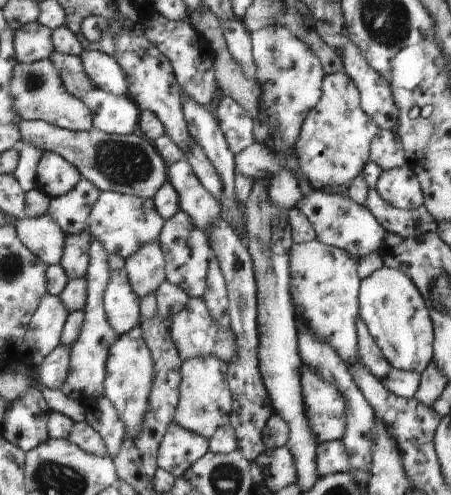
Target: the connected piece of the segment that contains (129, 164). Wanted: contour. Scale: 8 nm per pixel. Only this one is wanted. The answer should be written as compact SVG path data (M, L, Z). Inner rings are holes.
M22 119L19 126L21 142L33 144L42 152L50 151L75 166L82 179L89 180L101 191L114 191L152 199L167 181L165 160L158 154L151 141L141 133L117 135L91 128L87 131L71 131L42 120Z

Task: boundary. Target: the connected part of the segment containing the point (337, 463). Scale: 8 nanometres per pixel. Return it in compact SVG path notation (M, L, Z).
M340 439L318 444L315 459L316 470L320 477L350 470L348 453Z

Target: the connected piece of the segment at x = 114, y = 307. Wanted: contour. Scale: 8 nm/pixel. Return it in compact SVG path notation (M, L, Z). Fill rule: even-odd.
M125 267L111 270L103 296L103 307L109 325L117 335L138 328L142 320L141 299L133 290Z

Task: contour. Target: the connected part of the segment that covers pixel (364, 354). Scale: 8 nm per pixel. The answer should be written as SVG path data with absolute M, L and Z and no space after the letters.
M360 317L357 318L356 328L360 364L366 367L379 381L384 381L392 368L390 363L384 358L382 351L374 338L370 336L368 328Z

